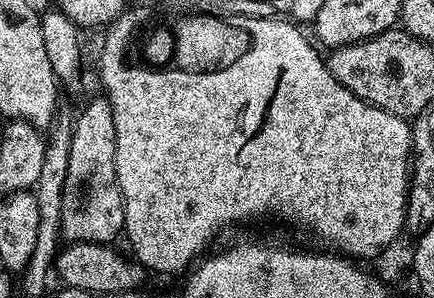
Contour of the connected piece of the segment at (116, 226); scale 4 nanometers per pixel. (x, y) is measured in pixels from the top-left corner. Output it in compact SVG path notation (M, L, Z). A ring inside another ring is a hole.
M106 98L91 99L83 107L79 116L74 116L69 145L69 169L63 190L63 208L59 225L64 240L76 243L110 244L115 234L123 231L123 194L117 181L115 168L115 130L113 111Z

